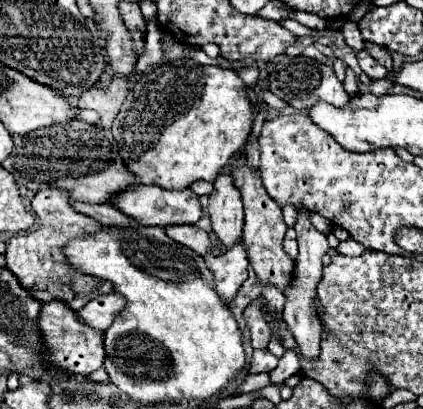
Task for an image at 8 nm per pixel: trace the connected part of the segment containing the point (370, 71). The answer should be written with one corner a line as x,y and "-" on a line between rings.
360,50
360,52
356,54
356,58
358,58
358,64
360,64
362,72
368,74
372,80
374,80
374,78
384,78
384,76
386,76
388,70
386,70
384,66
380,66
366,50

